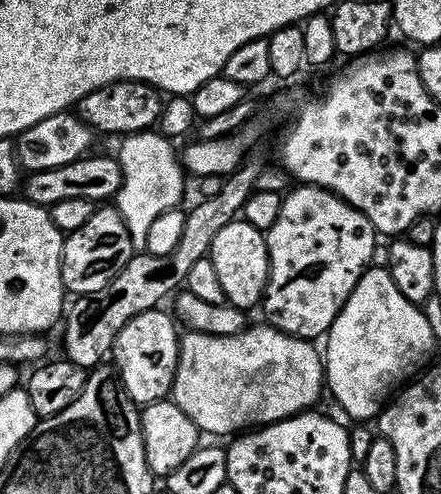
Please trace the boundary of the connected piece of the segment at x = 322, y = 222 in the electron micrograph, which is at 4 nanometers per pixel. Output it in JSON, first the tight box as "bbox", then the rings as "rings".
{"bbox":[261,184,377,339],"rings":[[[300,184],[295,188],[283,197],[281,211],[277,211],[277,223],[265,231],[269,275],[261,310],[267,316],[264,317],[266,324],[272,325],[274,329],[280,329],[290,337],[316,339],[322,338],[330,329],[333,319],[337,319],[343,310],[353,287],[357,287],[361,275],[372,264],[371,256],[375,253],[377,234],[366,215],[357,211],[348,201],[342,201],[335,193],[321,189],[318,185]]]}

